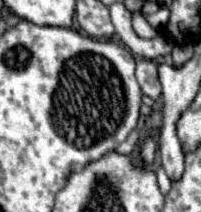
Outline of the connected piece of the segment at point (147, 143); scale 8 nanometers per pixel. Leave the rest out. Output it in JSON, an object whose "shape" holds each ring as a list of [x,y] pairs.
{"shape":[[[147,137],[141,147],[139,147],[139,155],[141,155],[141,161],[143,165],[151,165],[155,161],[155,151],[157,151],[157,141],[155,137]]]}

